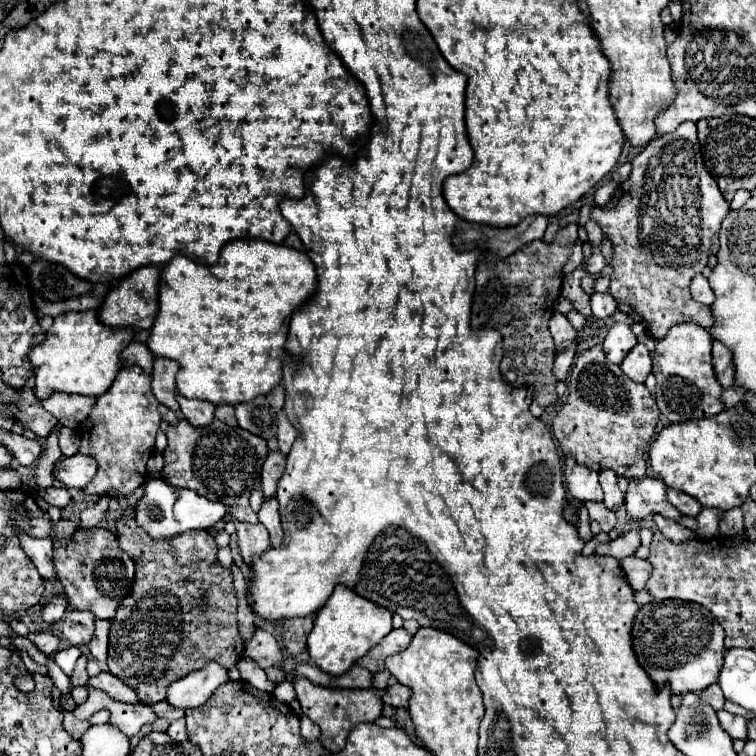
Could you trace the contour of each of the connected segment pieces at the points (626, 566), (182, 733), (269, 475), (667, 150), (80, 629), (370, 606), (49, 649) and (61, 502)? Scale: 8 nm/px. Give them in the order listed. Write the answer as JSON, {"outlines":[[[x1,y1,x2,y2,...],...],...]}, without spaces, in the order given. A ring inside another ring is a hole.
{"outlines":[[[632,554,622,560,622,570,626,570,626,578,630,586,634,586,634,590,642,590,652,574,652,564]],[[174,720,166,732,168,732,168,734,170,734,170,738,174,738,176,742,184,742,184,740,188,740,184,720]],[[270,452,264,466,262,466,260,484,262,492,268,498,276,496,276,482,282,476,284,462,286,462,286,456,282,456,282,452]],[[684,122,674,132,648,142,648,146,632,160,632,174,616,188,612,200,606,206,596,206,592,210,592,218,614,244,610,294,620,304,618,310,644,322,648,334,656,340,664,338,670,326,680,322,694,322,710,330,714,326,712,310,710,306,696,302,688,286,692,278,706,268,708,258,718,252,718,230,728,210,728,202,722,198,718,184,710,178,702,162,694,122]],[[66,612,62,622,62,634,74,646,88,646,94,638,94,616,90,612]],[[338,584,328,602,316,612,314,628,308,636,306,648,312,662,318,668,322,668,332,676,340,676,346,670,350,670,350,666,358,658,362,658,372,646,376,646,390,630,392,630,392,614,386,608,354,594,348,586]],[[42,630,42,632,32,632,28,634,28,638,36,644,36,648,46,655,52,654,58,649,59,639,48,632,48,630]],[[50,486,50,488,42,490,42,494,44,494,44,498,46,498,46,502,50,506,58,506,58,508,66,508,70,504,70,500,72,500,70,494,68,494,68,490,64,486,60,486,60,488]]]}

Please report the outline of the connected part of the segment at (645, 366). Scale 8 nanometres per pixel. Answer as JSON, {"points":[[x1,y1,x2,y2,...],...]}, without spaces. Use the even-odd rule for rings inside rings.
{"points":[[638,342,638,344,626,354,626,358,622,360,620,368,622,368,622,372,624,372,630,380,634,380,634,382,644,382,644,380,648,378,648,374,652,372,652,354,648,352,648,348,646,348,642,342]]}

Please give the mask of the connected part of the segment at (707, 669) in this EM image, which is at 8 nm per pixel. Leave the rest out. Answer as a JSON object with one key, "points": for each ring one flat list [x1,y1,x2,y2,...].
{"points":[[658,600,640,608,634,620,634,650,638,654,638,662,644,670,648,670,650,678,656,686,664,682,670,684,672,694,686,694,686,692,700,692,718,680,722,662,724,662,724,630,718,620,700,604,684,602,684,600]]}

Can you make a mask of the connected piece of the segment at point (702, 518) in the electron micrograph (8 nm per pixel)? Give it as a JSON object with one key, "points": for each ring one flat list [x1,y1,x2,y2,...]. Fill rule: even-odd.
{"points":[[702,508,702,512,696,516,698,530,696,534,700,538,714,538,720,534,720,520,724,516,724,510,718,508]]}

